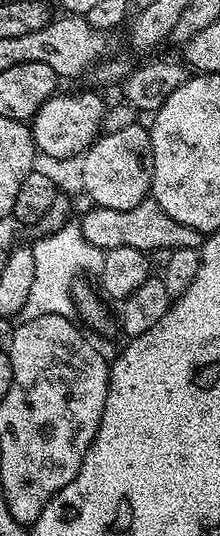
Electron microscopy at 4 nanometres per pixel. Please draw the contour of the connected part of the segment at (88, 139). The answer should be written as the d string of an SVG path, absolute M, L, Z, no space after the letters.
M57 92L55 97L46 99L42 107L33 115L30 128L36 144L37 154L49 157L52 161L68 161L79 158L101 136L104 116L109 102L103 101L96 93Z

